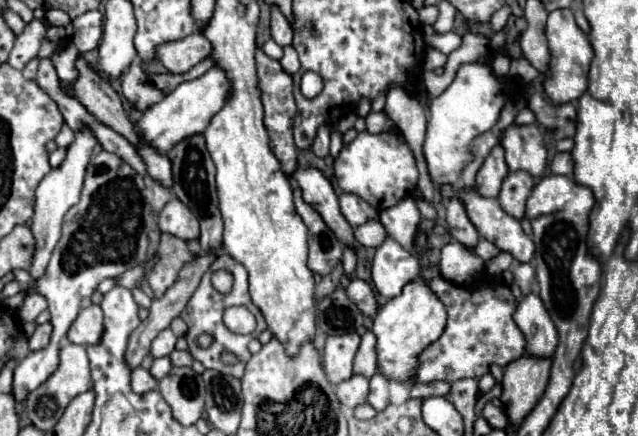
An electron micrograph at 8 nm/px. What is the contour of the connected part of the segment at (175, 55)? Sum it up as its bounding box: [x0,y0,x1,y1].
[158,33,212,73]

